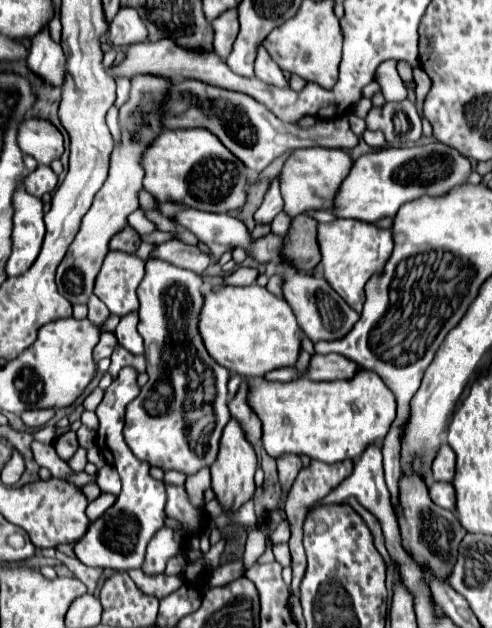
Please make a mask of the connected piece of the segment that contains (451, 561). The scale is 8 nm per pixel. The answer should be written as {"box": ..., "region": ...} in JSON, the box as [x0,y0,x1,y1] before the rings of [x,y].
{"box":[394,474,466,584],"region":[[[402,474],[398,488],[400,488],[400,492],[398,492],[400,510],[394,510],[394,514],[398,520],[398,528],[400,528],[402,548],[420,566],[426,584],[430,584],[432,578],[448,580],[450,572],[456,564],[458,546],[460,546],[466,530],[460,526],[454,512],[432,504],[432,500],[428,496],[426,480],[420,474]]]}

